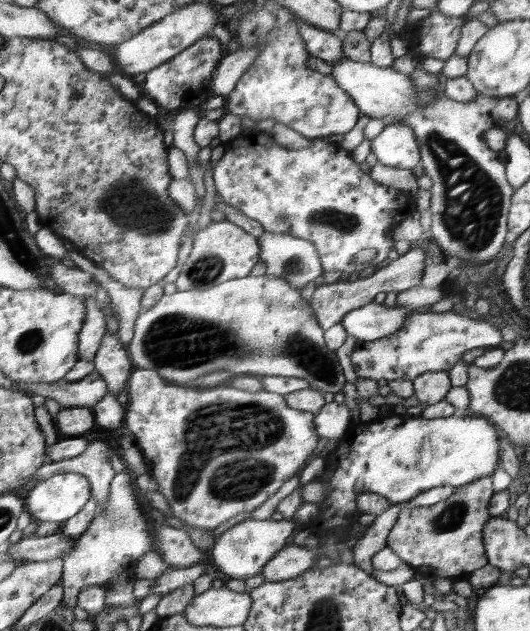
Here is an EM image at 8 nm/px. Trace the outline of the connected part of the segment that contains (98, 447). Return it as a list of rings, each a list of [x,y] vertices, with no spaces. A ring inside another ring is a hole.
[[[103,441],[88,442],[86,451],[73,459],[66,459],[60,462],[51,462],[43,465],[31,477],[32,481],[44,481],[58,472],[76,472],[84,474],[89,478],[91,484],[91,497],[99,502],[98,509],[103,505],[109,496],[109,485],[114,477],[114,469],[110,463],[110,455],[114,454],[112,447]]]

